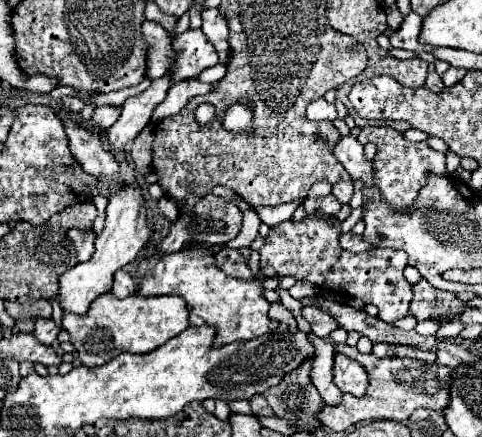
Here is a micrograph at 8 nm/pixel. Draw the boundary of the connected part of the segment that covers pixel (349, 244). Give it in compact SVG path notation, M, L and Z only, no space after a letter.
M351 232L341 233L339 244L343 250L349 250L349 252L365 252L365 250L373 248L373 246L367 246L367 242L363 242L361 236L355 236Z

